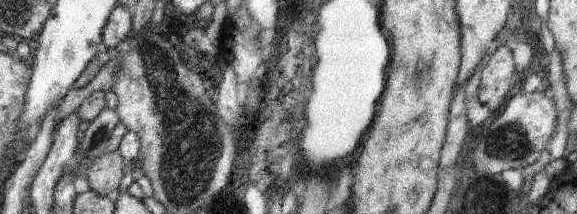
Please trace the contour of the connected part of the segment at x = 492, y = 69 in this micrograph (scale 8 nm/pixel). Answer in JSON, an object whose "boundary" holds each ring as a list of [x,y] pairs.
{"boundary":[[[500,46],[492,54],[479,78],[479,102],[490,108],[491,112],[499,110],[505,104],[507,94],[516,83],[516,68],[511,49]]]}

